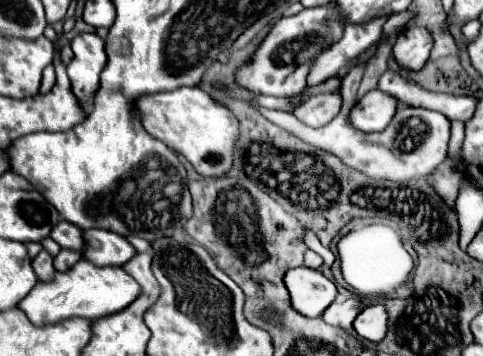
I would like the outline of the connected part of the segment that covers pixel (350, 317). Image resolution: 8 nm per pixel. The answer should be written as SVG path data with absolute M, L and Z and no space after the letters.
M348 298L348 300L334 300L326 312L322 312L322 320L330 326L338 326L346 332L352 332L352 322L358 316L358 312L362 310L362 302L360 298Z

